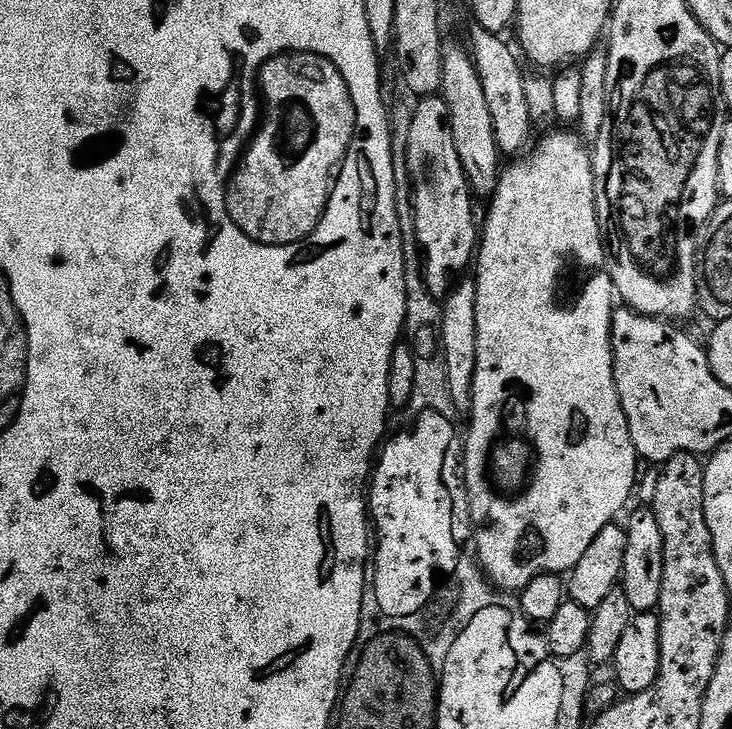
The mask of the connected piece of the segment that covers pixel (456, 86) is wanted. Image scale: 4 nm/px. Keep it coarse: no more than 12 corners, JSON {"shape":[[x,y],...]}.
{"shape":[[445,43],[443,96],[454,146],[477,197],[502,157],[482,81],[465,45]]}

